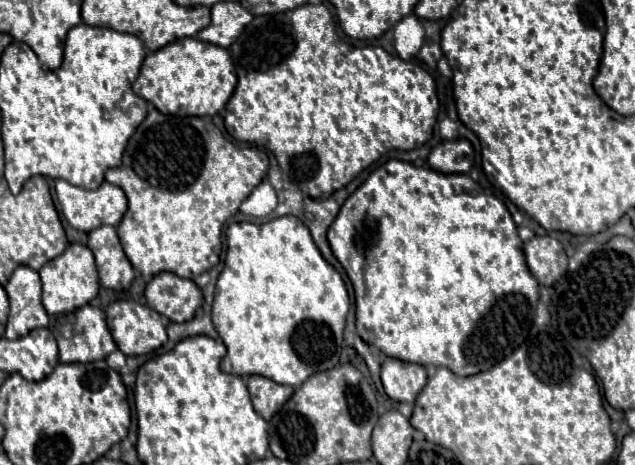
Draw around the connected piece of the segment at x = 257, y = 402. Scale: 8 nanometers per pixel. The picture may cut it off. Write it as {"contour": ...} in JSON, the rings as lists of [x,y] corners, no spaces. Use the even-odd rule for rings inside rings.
{"contour":[[[252,375],[246,379],[250,397],[252,397],[252,405],[254,409],[266,419],[270,421],[276,415],[276,409],[280,409],[280,405],[284,405],[284,401],[288,401],[288,397],[292,397],[294,389],[288,385],[278,385],[266,377],[260,375]]]}

